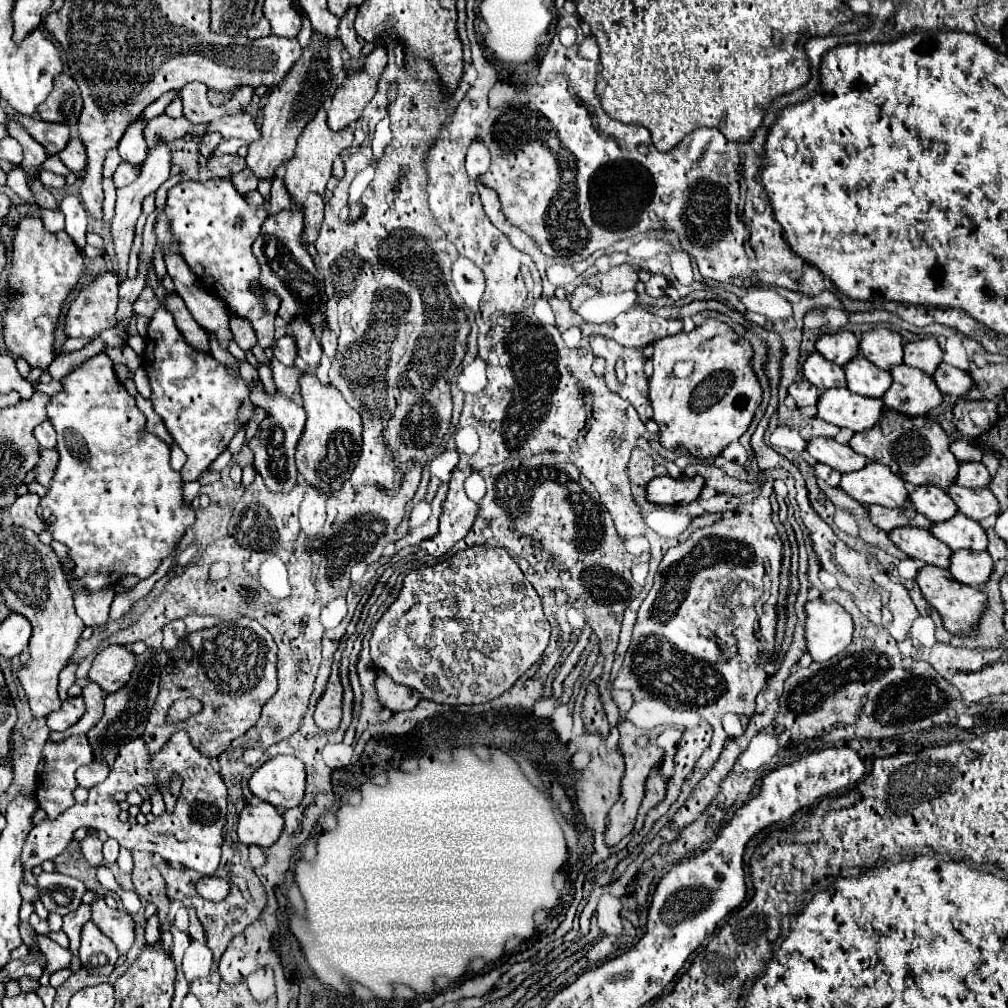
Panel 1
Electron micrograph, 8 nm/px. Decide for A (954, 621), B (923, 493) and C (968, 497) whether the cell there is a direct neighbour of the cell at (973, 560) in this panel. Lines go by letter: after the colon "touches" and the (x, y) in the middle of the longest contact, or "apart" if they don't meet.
A: touches (960, 581)
B: apart
C: apart

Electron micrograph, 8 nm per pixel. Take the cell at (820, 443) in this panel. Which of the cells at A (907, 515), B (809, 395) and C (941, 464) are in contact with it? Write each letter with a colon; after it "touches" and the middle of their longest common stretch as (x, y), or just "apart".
A: apart
B: apart
C: touches (857, 452)

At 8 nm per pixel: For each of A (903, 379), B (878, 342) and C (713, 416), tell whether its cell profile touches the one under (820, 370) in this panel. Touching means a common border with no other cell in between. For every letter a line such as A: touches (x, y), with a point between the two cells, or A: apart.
A: apart
B: apart
C: apart

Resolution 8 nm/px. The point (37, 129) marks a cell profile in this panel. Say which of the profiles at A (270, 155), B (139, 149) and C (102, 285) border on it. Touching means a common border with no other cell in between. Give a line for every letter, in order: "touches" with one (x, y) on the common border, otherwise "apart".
A: apart
B: apart
C: apart

